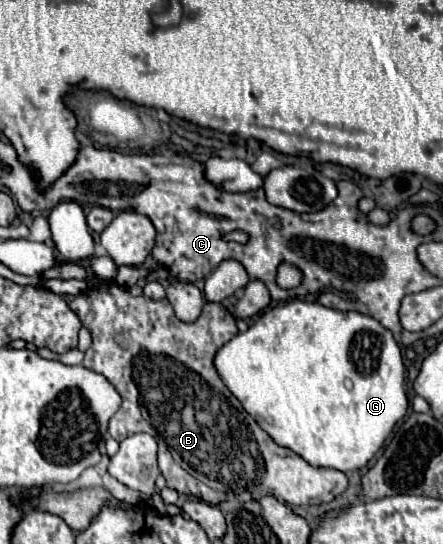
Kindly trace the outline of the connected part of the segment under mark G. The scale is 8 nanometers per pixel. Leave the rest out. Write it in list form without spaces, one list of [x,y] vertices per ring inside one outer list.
[[[294,300],[290,304],[284,306],[274,306],[268,308],[266,312],[262,312],[262,316],[258,316],[258,320],[246,330],[236,334],[230,342],[226,342],[214,356],[214,366],[218,376],[222,376],[222,382],[226,384],[226,388],[240,400],[242,408],[246,408],[246,412],[250,416],[254,416],[254,420],[260,424],[260,428],[264,432],[270,434],[270,438],[284,448],[290,448],[292,452],[296,452],[298,456],[302,456],[310,466],[316,468],[334,468],[340,472],[352,472],[352,470],[360,470],[362,466],[366,466],[374,454],[380,450],[380,446],[384,444],[384,440],[388,438],[388,434],[392,432],[394,424],[398,420],[402,420],[408,410],[408,402],[406,402],[406,389],[404,374],[406,367],[402,364],[402,354],[400,348],[396,344],[396,340],[392,338],[392,332],[386,330],[378,320],[360,314],[360,312],[336,312],[332,308],[326,308],[318,302],[304,302],[304,300]]]

